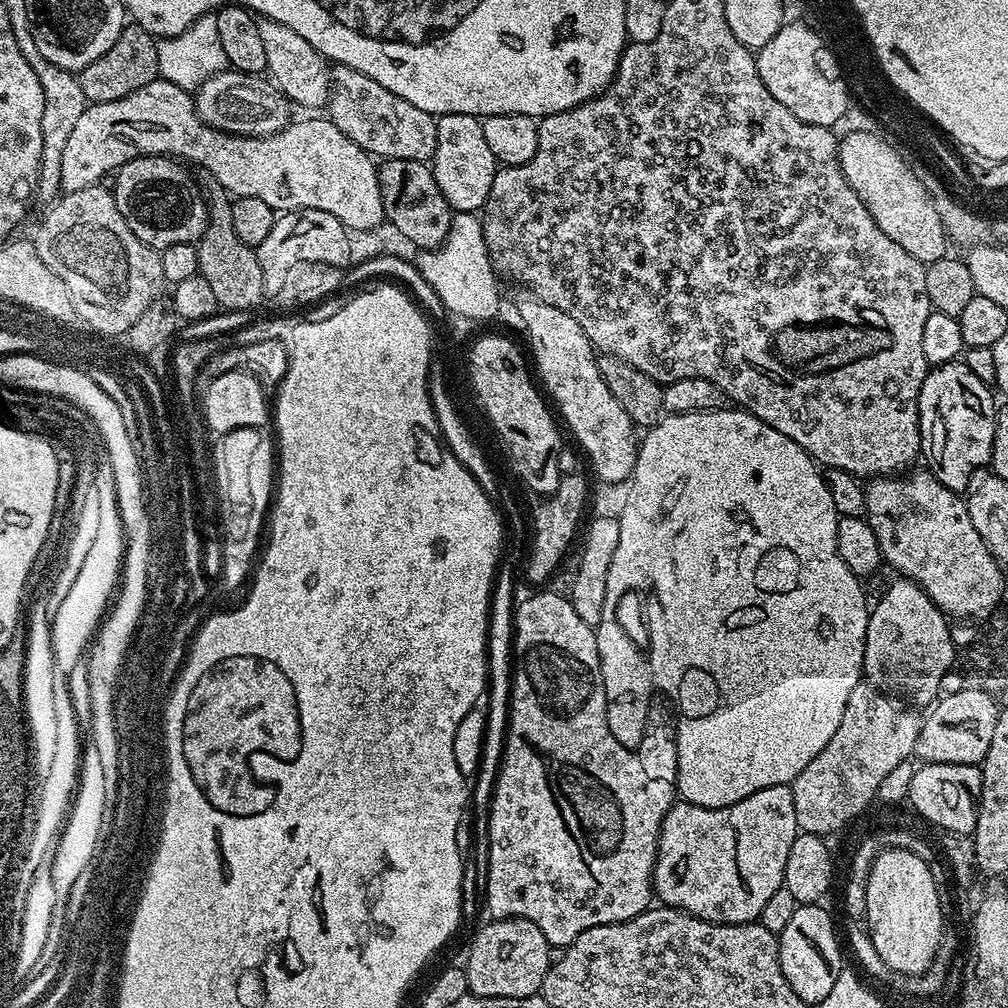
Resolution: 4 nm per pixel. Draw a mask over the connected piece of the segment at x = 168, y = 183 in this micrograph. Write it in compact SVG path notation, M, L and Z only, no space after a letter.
M139 156L115 173L114 195L122 218L146 246L162 250L178 242L196 244L208 225L208 207L193 173L179 159L170 156Z

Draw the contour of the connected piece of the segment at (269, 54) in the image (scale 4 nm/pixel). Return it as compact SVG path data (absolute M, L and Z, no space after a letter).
M258 19L258 35L262 37L266 72L272 83L297 109L323 109L328 103L328 93L332 90L330 64L324 55L314 50L314 46L310 46L310 42L306 42L298 30L290 30L290 26L282 26L273 20Z

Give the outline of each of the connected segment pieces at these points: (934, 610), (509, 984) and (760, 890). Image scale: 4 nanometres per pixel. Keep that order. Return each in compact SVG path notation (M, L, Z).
M896 578L896 581L884 592L877 604L871 605L866 626L864 643L864 674L867 683L875 684L885 694L901 692L913 700L911 703L931 705L941 695L944 675L952 668L956 660L956 644L952 641L952 628L949 617L938 607L914 580Z
M492 920L477 934L472 940L472 949L468 952L468 990L473 996L489 996L490 998L526 998L537 995L542 986L542 982L548 973L550 963L550 945L534 926L534 922L529 920Z
M786 784L758 790L758 794L750 794L750 798L742 798L742 802L725 808L673 803L660 831L659 903L670 908L680 908L711 924L751 924L759 921L762 906L766 906L774 890L784 887L786 858L790 858L790 846L794 846L796 835L794 794Z

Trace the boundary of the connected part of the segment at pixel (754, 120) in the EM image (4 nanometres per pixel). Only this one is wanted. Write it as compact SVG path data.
M658 30L658 38L654 38L654 42L629 43L624 53L620 55L616 77L608 83L607 90L595 96L593 100L587 100L584 104L578 105L577 108L562 110L558 114L543 117L539 121L538 150L534 158L530 158L530 162L497 167L494 182L490 182L488 201L482 209L484 237L492 265L501 277L509 276L510 279L525 284L532 291L529 293L535 299L570 314L570 318L574 318L574 322L582 326L592 347L603 355L622 358L622 362L642 370L642 374L654 378L661 386L674 382L678 378L706 378L706 382L714 382L714 386L720 389L727 399L728 396L732 399L729 401L733 405L739 406L743 411L753 412L758 419L766 422L766 426L774 426L778 434L786 434L786 438L798 442L798 446L802 446L802 450L806 450L817 465L825 469L846 470L857 478L875 478L903 473L909 467L907 464L915 456L921 455L920 391L922 382L930 371L930 365L926 362L926 354L922 354L922 330L926 326L926 318L930 318L934 310L930 302L930 294L926 294L926 266L918 262L914 254L906 254L906 250L902 250L898 242L886 238L886 234L878 230L874 218L870 218L870 210L862 206L862 198L854 194L850 182L846 182L842 174L838 136L835 136L837 133L826 126L810 126L810 122L802 122L802 118L794 118L794 114L790 114L790 110L786 110L786 106L782 106L782 102L778 102L778 98L774 98L774 94L766 90L756 69L755 55L744 56L744 60L748 60L748 72L664 72L664 32L662 30Z

